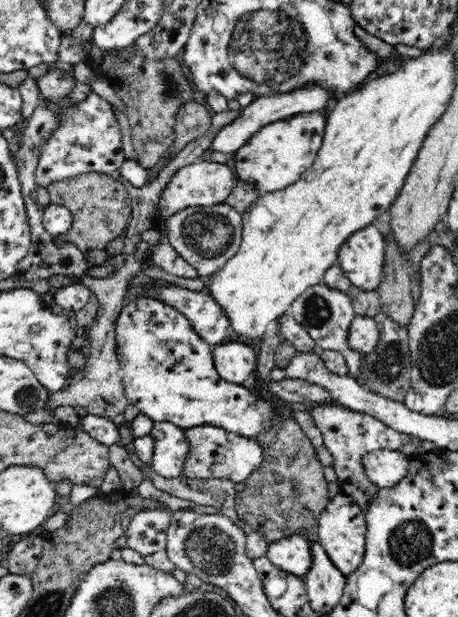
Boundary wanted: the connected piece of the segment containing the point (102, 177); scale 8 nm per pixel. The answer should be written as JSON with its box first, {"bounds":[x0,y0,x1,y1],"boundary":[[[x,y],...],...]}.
{"bounds":[47,172,132,253],"boundary":[[[87,172],[69,176],[67,179],[47,186],[52,204],[64,205],[72,213],[72,226],[68,232],[55,238],[76,245],[80,251],[88,253],[95,248],[105,249],[110,240],[123,235],[132,214],[131,198],[120,181],[110,175]]]}

